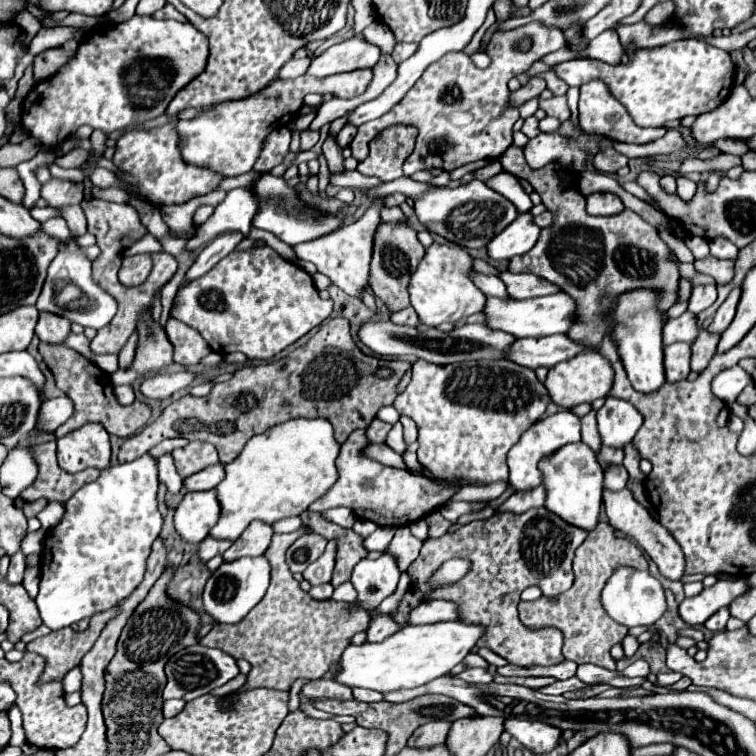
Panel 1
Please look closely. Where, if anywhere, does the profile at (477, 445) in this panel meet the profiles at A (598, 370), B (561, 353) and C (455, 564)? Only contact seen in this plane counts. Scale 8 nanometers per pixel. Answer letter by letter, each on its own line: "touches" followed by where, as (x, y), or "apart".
A: touches (548, 392)
B: touches (519, 364)
C: apart

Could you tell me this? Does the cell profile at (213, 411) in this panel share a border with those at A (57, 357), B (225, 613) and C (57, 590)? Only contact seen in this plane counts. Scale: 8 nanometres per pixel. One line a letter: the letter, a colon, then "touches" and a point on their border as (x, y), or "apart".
A: touches (137, 432)
B: apart
C: touches (135, 458)

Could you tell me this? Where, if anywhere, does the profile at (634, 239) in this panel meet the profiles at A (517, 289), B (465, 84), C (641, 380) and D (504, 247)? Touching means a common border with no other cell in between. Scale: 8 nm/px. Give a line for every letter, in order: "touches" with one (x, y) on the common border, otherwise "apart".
A: touches (536, 276)
B: touches (504, 151)
C: touches (626, 293)
D: touches (530, 249)

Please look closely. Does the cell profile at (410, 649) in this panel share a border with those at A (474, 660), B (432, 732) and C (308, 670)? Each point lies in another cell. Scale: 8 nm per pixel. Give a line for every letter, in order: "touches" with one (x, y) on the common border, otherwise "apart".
A: touches (460, 662)
B: apart
C: touches (342, 651)

